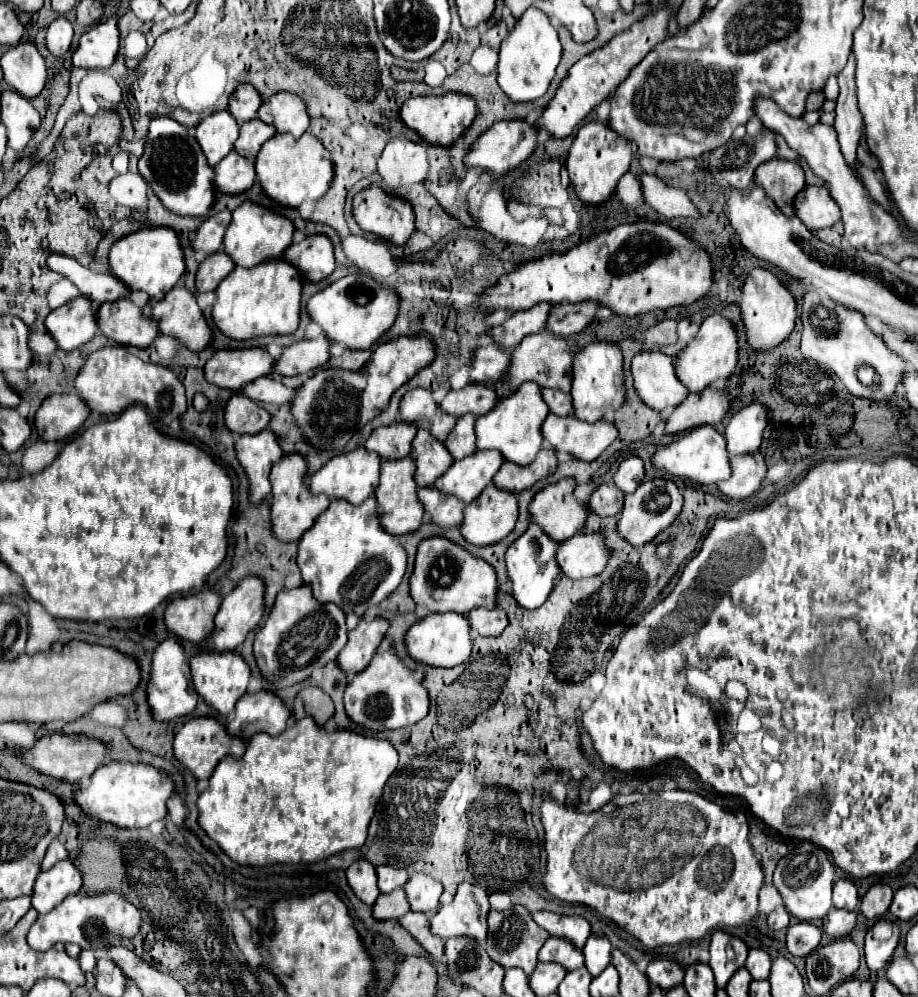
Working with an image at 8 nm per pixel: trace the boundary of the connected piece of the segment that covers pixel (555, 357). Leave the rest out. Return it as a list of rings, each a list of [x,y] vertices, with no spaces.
[[[537,332],[527,338],[511,352],[509,368],[505,370],[505,376],[495,384],[497,390],[497,400],[505,398],[507,390],[505,384],[509,384],[509,390],[515,392],[523,382],[535,382],[541,388],[555,388],[555,390],[571,390],[571,362],[573,362],[573,352],[567,352],[567,338],[555,338],[547,332]]]

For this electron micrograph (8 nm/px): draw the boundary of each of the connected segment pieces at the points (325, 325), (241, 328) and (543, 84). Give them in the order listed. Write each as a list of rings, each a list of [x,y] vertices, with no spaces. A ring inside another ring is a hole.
[[[361,272],[333,282],[325,290],[311,296],[307,302],[309,318],[321,326],[329,342],[345,344],[349,350],[367,350],[375,340],[381,338],[381,334],[385,334],[391,328],[397,310],[399,298]]]
[[[267,260],[255,268],[237,266],[217,286],[217,300],[213,302],[211,318],[223,336],[237,342],[245,342],[257,336],[293,334],[299,324],[301,286],[303,280],[299,270],[285,260]]]
[[[529,8],[515,22],[513,32],[509,32],[509,36],[501,44],[497,82],[513,102],[533,102],[547,92],[559,60],[561,60],[561,42],[557,30],[551,26],[549,18],[541,10]]]

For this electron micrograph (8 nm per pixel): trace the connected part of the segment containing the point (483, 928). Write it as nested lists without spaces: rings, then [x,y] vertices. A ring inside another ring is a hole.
[[[463,882],[451,904],[441,906],[429,922],[435,936],[447,940],[453,936],[467,936],[475,940],[487,938],[487,912],[489,912],[487,890],[481,886]]]

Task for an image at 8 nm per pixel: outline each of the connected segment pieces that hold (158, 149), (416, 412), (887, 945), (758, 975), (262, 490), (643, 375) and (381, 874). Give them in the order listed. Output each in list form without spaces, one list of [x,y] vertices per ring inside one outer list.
[[[167,116],[155,118],[151,122],[145,152],[139,160],[139,172],[169,212],[177,216],[201,216],[201,218],[209,214],[215,198],[213,168],[209,168],[207,158],[203,156],[201,146],[197,144],[191,128],[185,128]]]
[[[423,388],[409,390],[399,404],[399,422],[415,424],[417,428],[429,430],[439,442],[447,438],[447,434],[455,426],[455,418],[443,414],[439,406],[433,402],[431,392]]]
[[[893,926],[891,938],[887,938],[883,942],[877,942],[873,938],[873,932],[867,930],[867,936],[865,936],[865,962],[867,962],[869,970],[881,970],[883,966],[887,966],[887,962],[891,960],[893,952],[895,952],[897,942],[899,942],[899,928],[897,926]]]
[[[749,950],[749,956],[745,960],[745,968],[753,976],[753,980],[763,980],[769,978],[771,970],[771,956],[763,950]]]
[[[271,430],[245,434],[235,442],[235,456],[249,480],[249,502],[259,504],[269,496],[269,470],[283,458],[277,436]]]
[[[641,352],[631,360],[631,376],[635,394],[649,408],[663,412],[673,410],[687,396],[673,370],[673,358],[661,352]]]
[[[379,866],[377,868],[377,886],[381,894],[389,894],[395,888],[403,888],[409,880],[409,874],[405,870],[397,870],[393,866]]]

